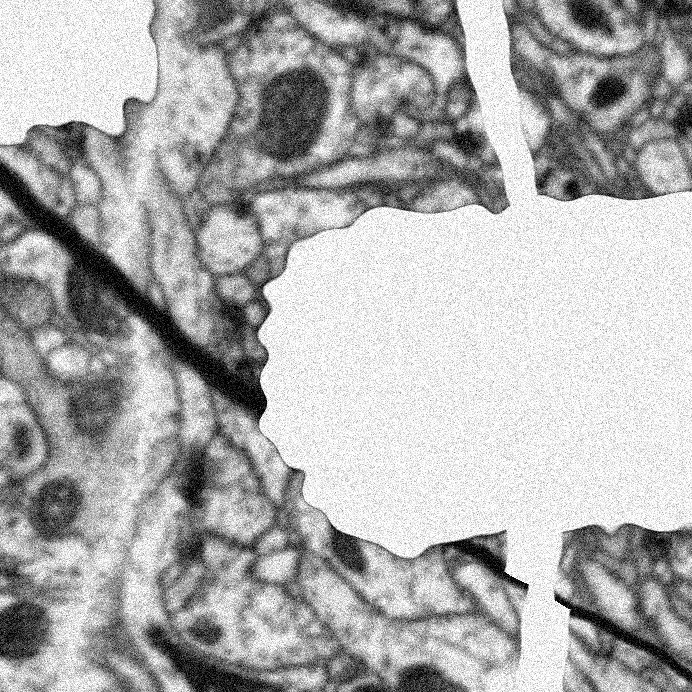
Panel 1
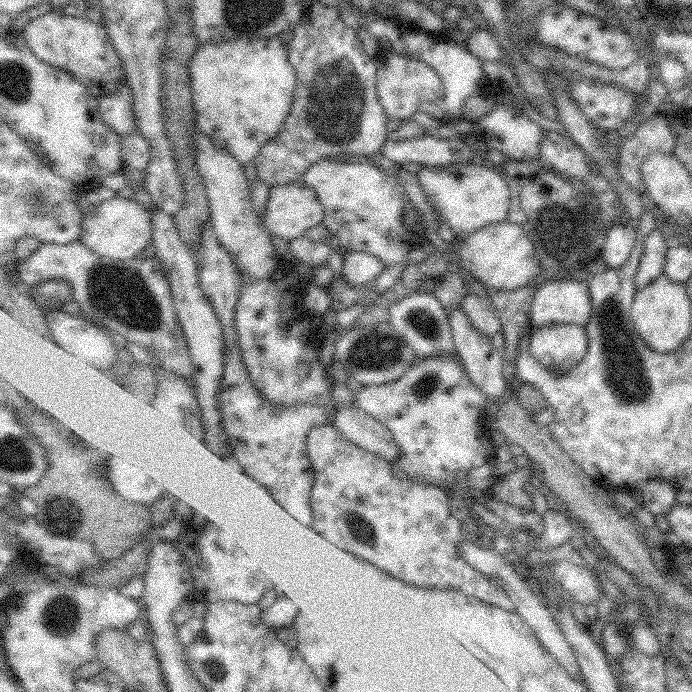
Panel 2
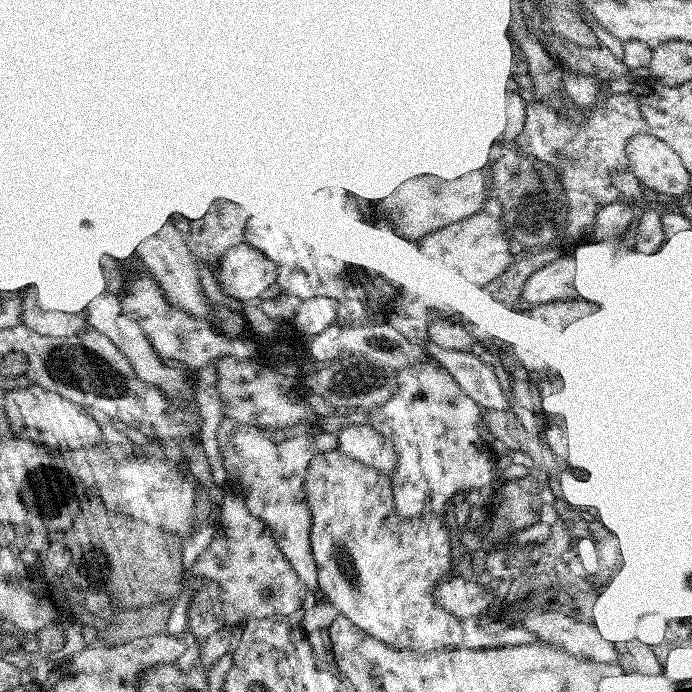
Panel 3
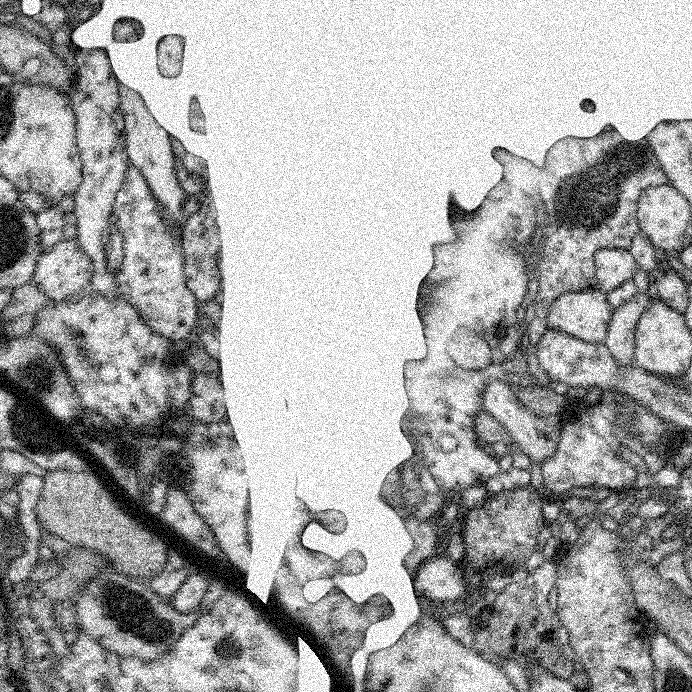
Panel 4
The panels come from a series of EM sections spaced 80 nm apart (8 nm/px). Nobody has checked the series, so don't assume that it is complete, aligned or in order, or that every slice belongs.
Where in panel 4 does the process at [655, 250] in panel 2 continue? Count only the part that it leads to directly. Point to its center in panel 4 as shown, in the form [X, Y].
[619, 339]

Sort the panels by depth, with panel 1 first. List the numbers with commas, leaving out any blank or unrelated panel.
1, 2, 3, 4

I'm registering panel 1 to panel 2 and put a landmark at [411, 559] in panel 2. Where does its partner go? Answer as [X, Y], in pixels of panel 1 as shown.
[393, 580]

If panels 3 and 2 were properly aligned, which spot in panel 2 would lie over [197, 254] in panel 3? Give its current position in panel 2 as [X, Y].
[258, 187]

